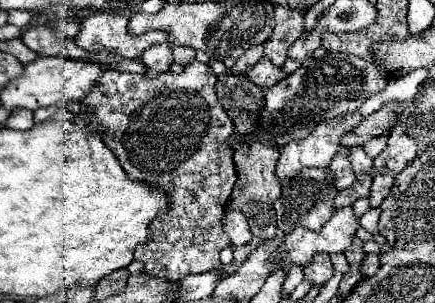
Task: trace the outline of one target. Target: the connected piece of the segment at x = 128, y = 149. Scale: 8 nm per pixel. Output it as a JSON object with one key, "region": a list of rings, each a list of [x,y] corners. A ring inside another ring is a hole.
{"region":[[[193,59],[185,65],[183,73],[175,75],[171,71],[159,73],[153,79],[147,79],[137,73],[121,73],[109,69],[101,87],[87,95],[81,103],[93,111],[89,123],[105,131],[105,143],[117,155],[121,167],[131,175],[131,179],[163,187],[171,195],[171,205],[165,215],[159,215],[151,227],[151,241],[141,245],[135,251],[135,259],[145,263],[149,275],[157,275],[167,281],[181,281],[193,273],[205,273],[213,267],[219,267],[219,251],[229,247],[229,237],[222,229],[222,217],[225,205],[237,181],[237,169],[233,163],[233,151],[229,151],[229,137],[235,127],[233,121],[225,115],[225,109],[215,95],[217,75],[207,63]]]}

